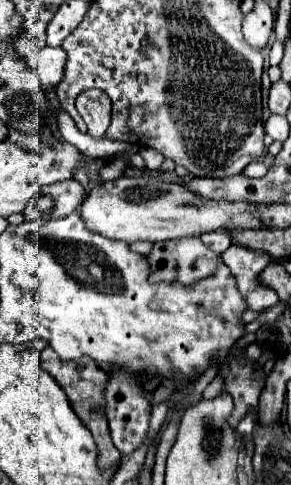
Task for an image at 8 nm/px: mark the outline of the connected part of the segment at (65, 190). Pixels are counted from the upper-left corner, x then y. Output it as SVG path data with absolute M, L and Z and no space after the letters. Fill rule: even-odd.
M68 179L68 181L42 187L42 193L52 197L54 201L54 211L50 211L50 219L62 219L70 215L84 201L84 187L76 179Z

